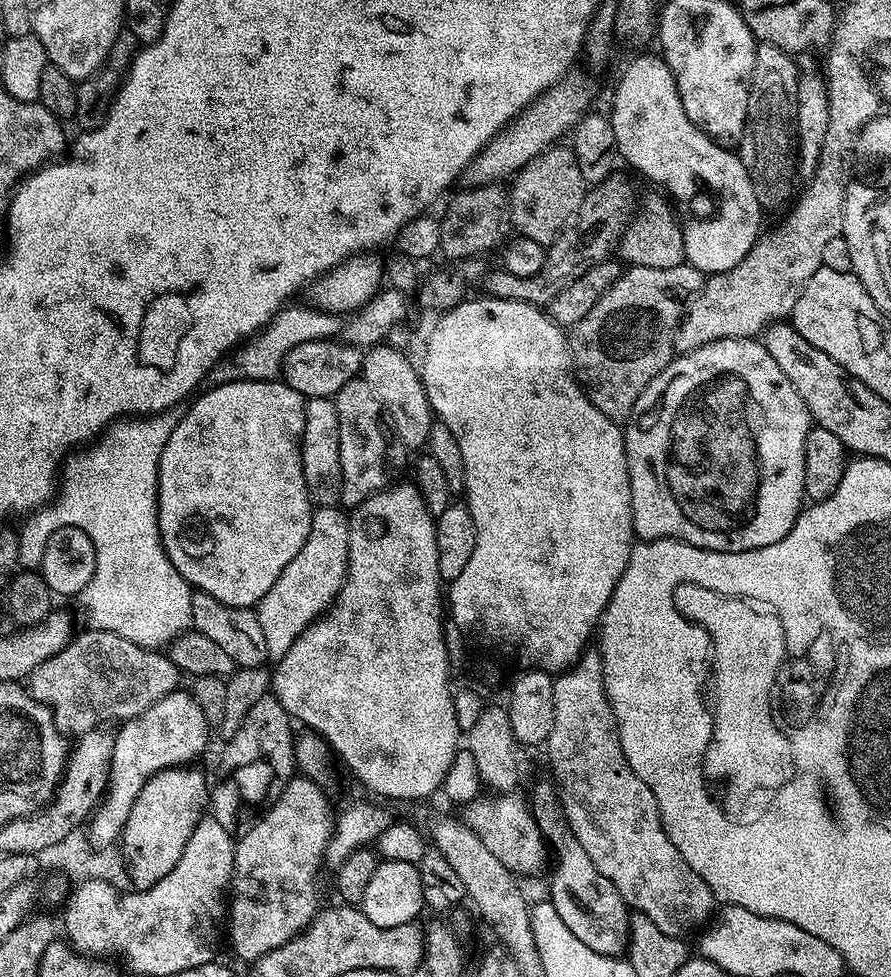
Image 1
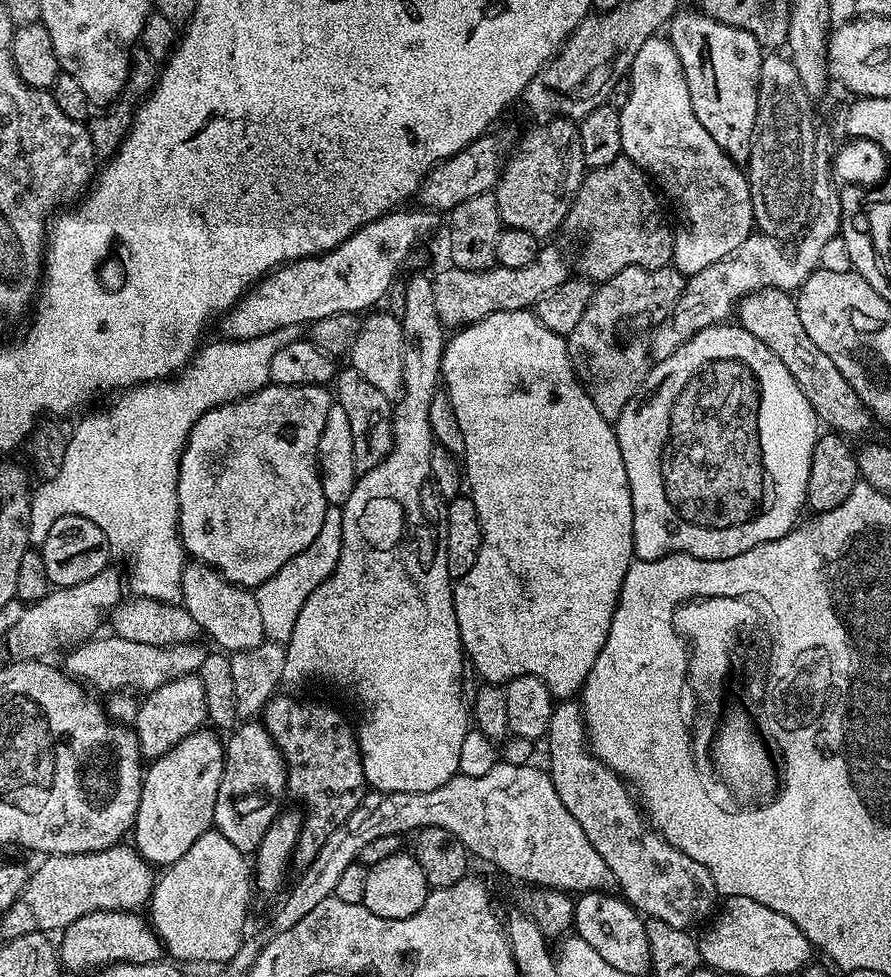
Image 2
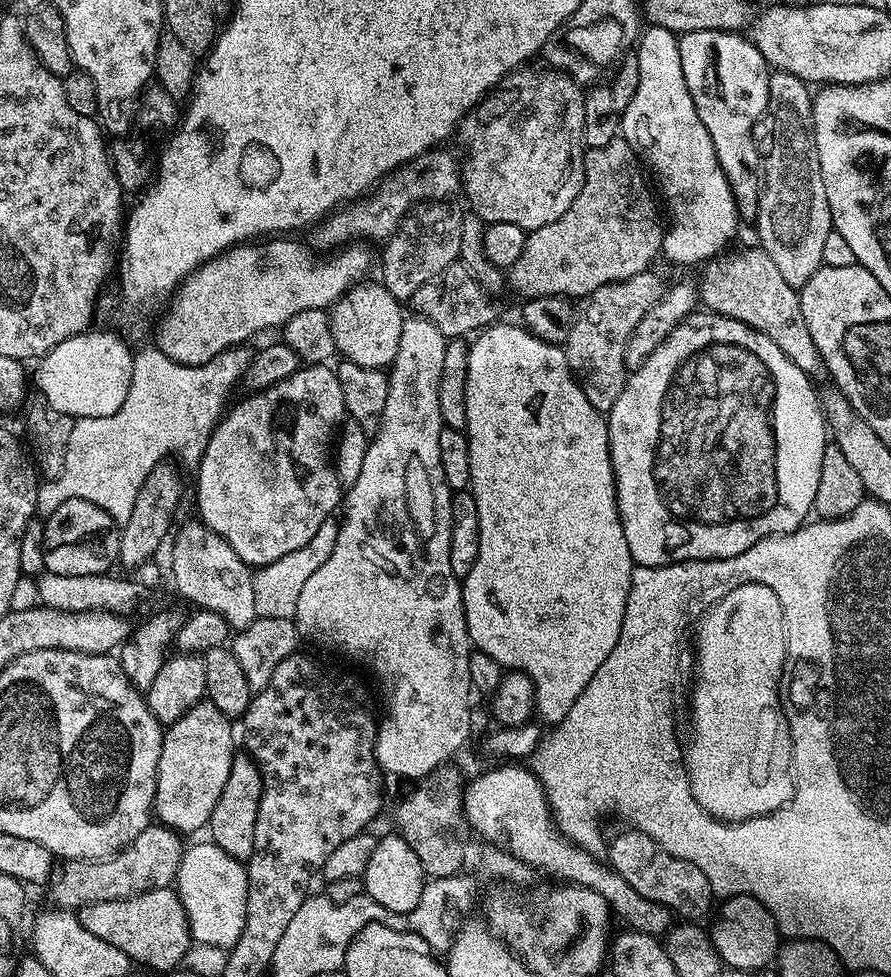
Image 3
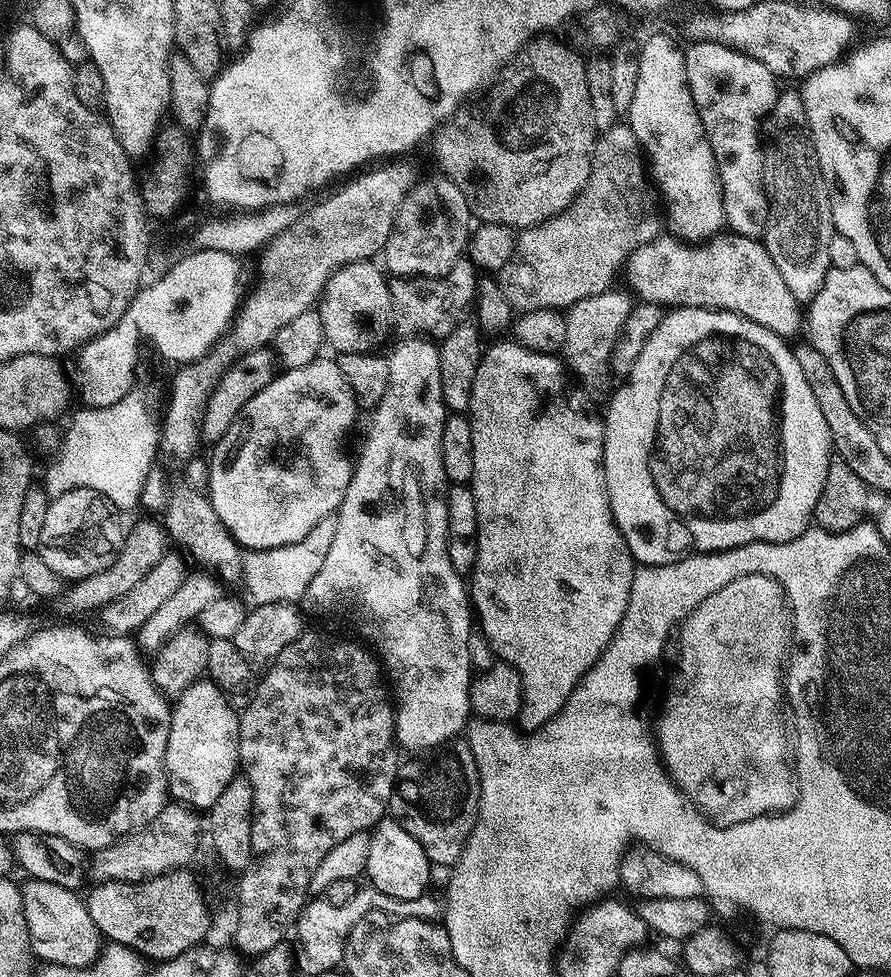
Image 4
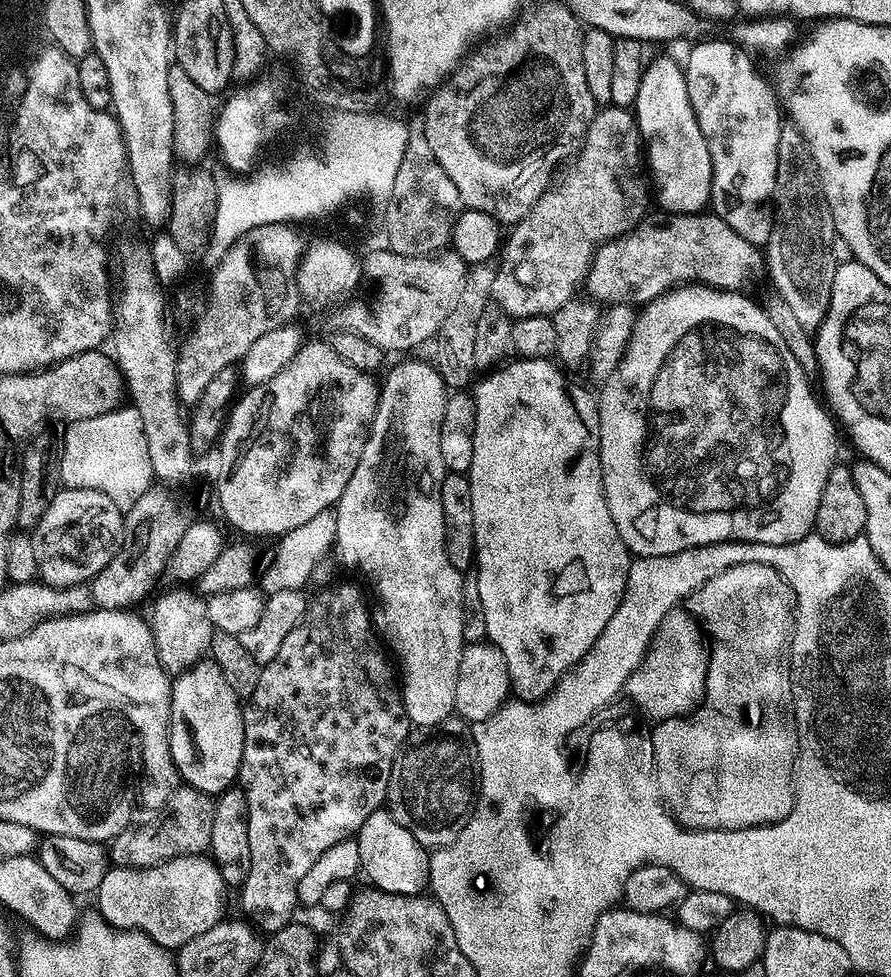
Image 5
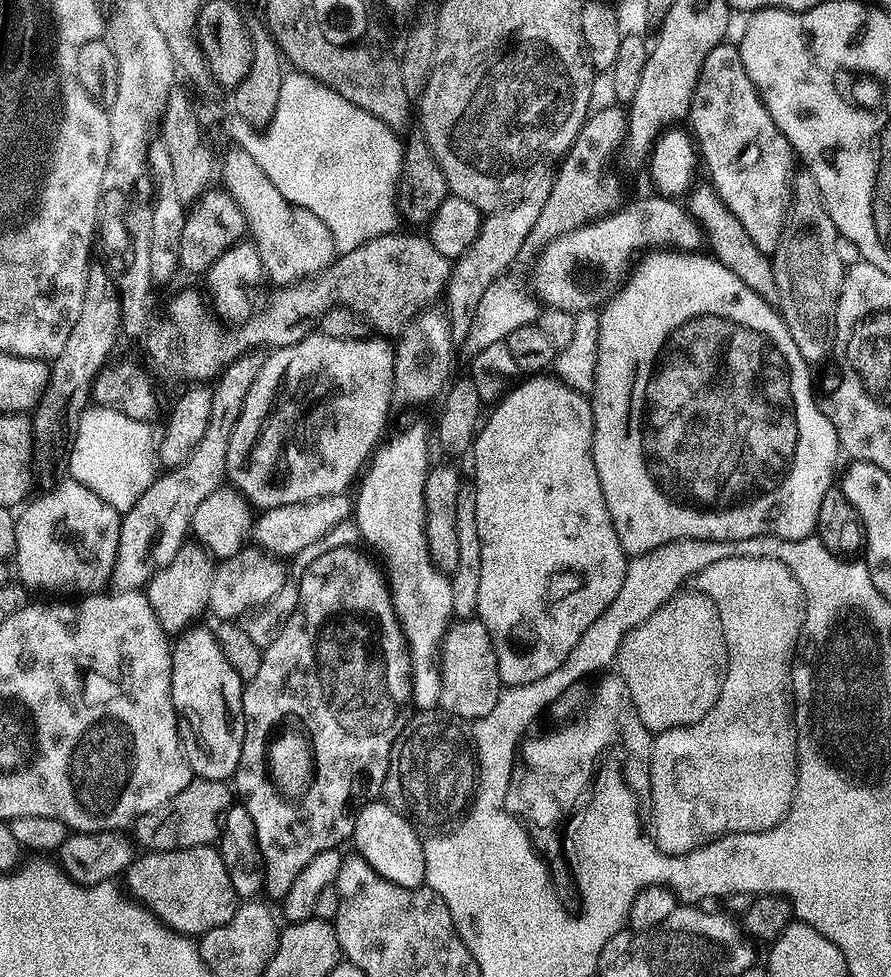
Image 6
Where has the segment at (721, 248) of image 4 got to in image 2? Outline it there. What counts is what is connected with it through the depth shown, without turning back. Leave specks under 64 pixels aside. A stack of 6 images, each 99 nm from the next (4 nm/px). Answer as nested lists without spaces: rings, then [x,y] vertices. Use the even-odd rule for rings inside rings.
[[[763,288],[744,296],[738,305],[738,323],[740,327],[750,330],[754,338],[758,338],[778,358],[782,358],[782,366],[794,374],[794,382],[798,382],[798,390],[806,394],[806,402],[816,411],[817,421],[833,432],[845,437],[860,436],[868,432],[874,425],[874,417],[868,408],[854,394],[854,386],[842,378],[842,370],[830,362],[830,357],[806,334],[806,326],[802,326],[802,318],[798,318],[795,299],[789,293],[777,288]]]

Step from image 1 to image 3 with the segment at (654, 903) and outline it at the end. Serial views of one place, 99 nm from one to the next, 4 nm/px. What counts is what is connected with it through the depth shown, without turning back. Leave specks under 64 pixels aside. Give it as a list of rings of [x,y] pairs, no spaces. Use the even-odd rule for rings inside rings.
[[[635,830],[627,831],[618,833],[608,848],[607,859],[610,861],[610,867],[650,902],[658,902],[676,914],[681,912],[684,915],[681,917],[684,918],[700,918],[696,916],[706,915],[708,907],[711,906],[712,900],[714,901],[714,893],[708,885],[706,874],[698,870],[696,863],[691,864],[672,856],[662,850],[658,842],[654,842],[654,838],[646,834]]]

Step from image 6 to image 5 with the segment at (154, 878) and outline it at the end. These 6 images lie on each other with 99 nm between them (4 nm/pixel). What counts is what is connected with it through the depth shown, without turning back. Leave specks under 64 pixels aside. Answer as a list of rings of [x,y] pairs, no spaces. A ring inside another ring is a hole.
[[[207,855],[170,858],[149,868],[109,867],[94,893],[95,911],[115,928],[144,932],[158,946],[178,950],[225,919],[226,885]]]

